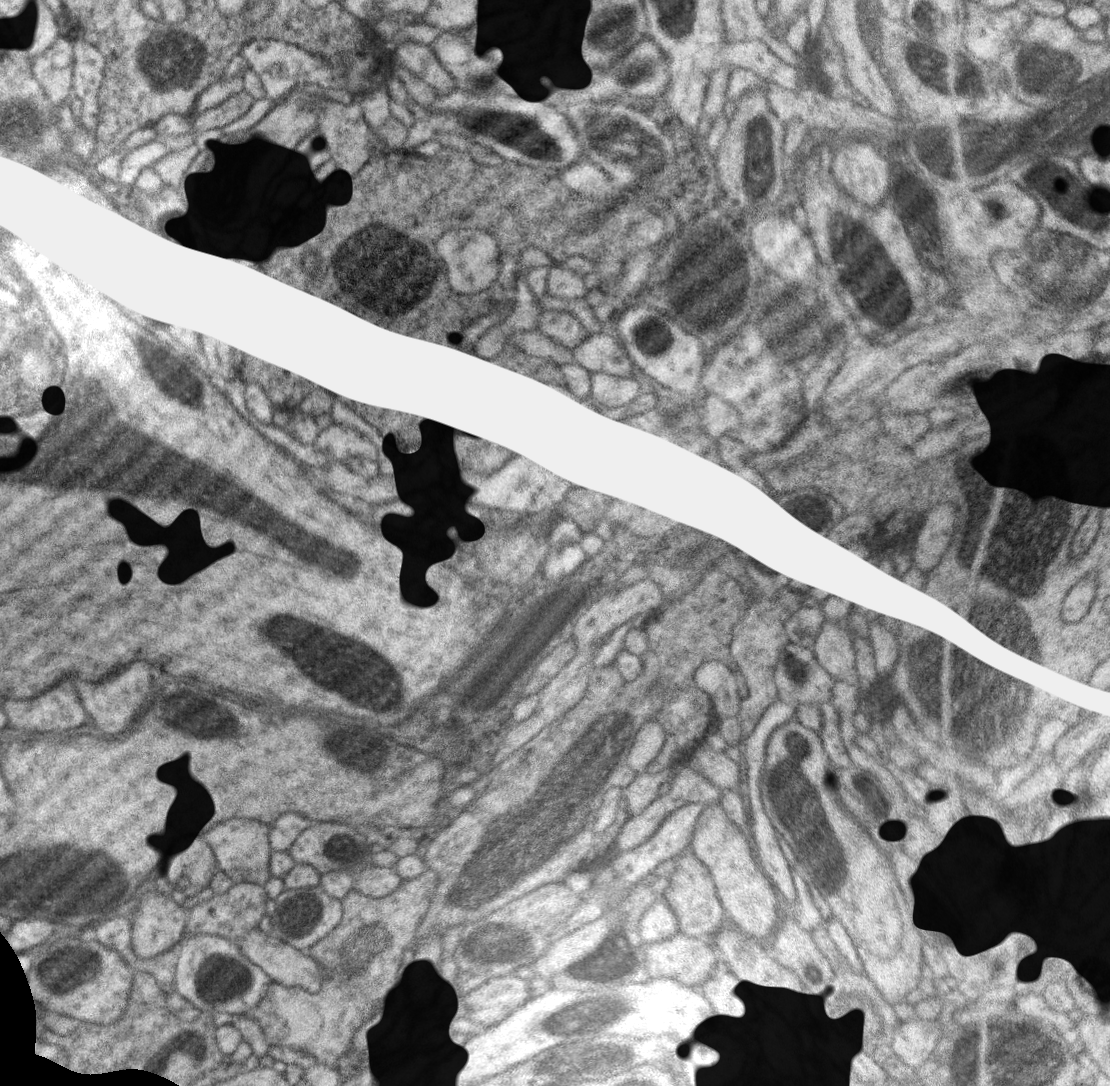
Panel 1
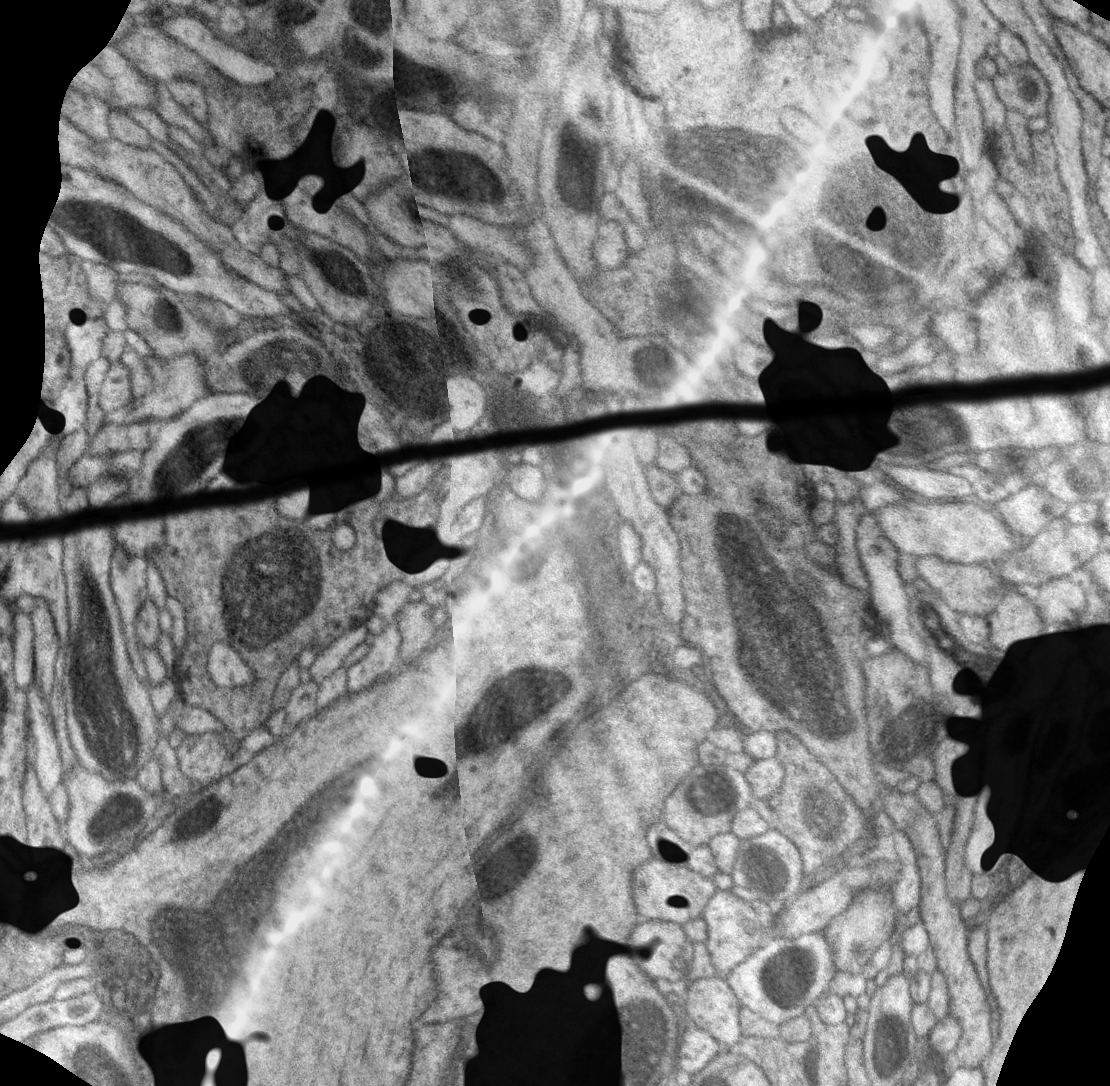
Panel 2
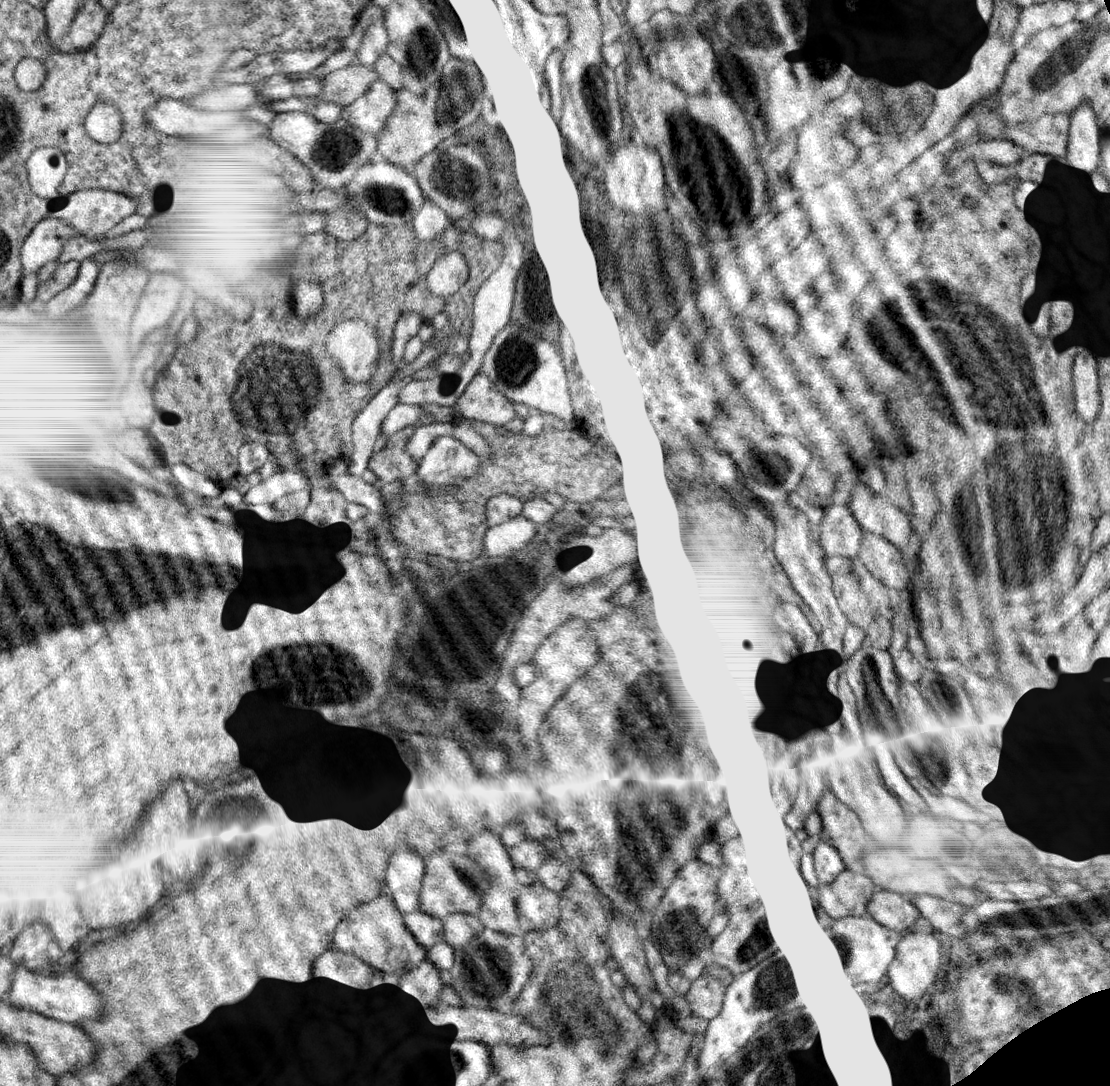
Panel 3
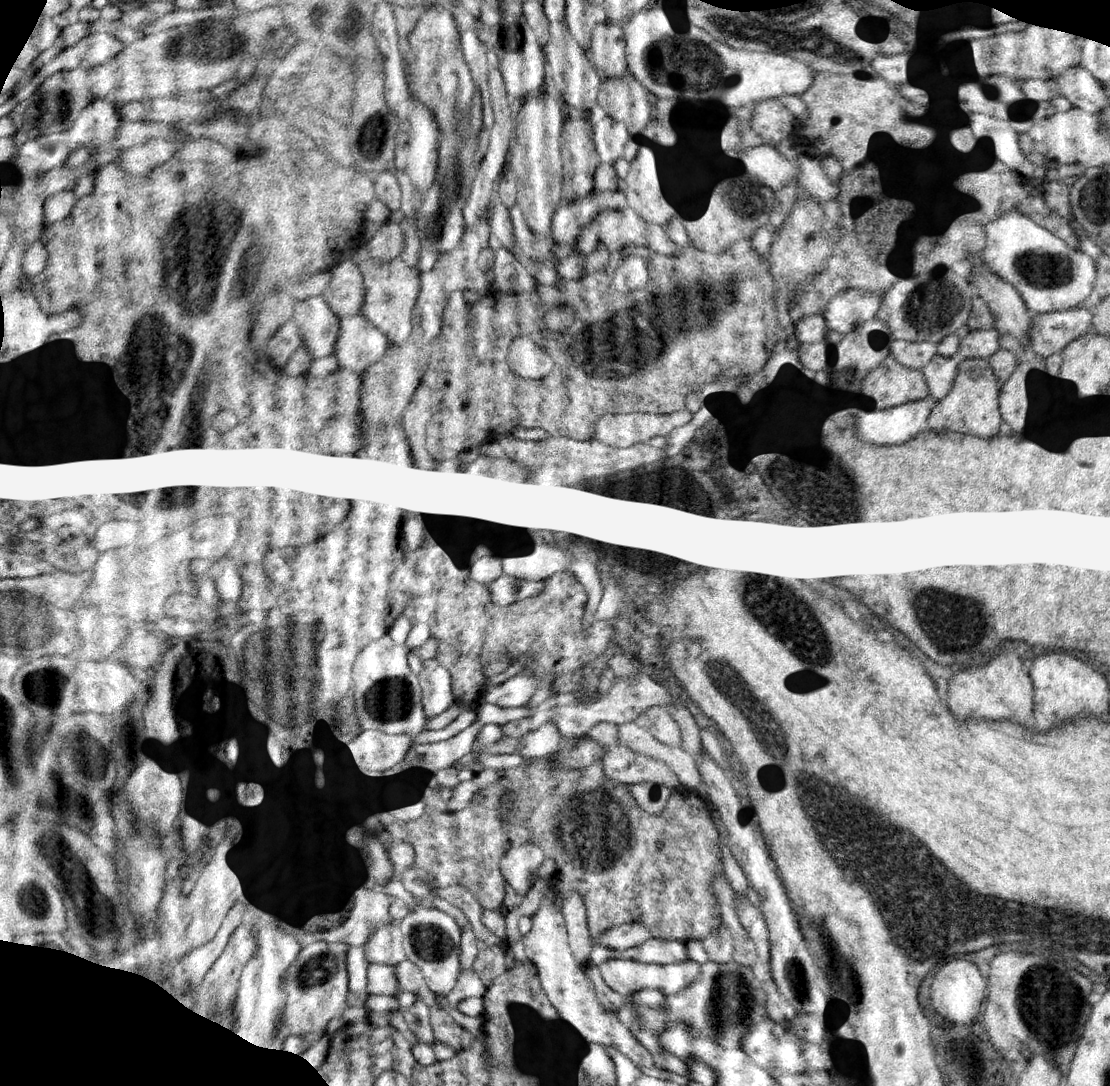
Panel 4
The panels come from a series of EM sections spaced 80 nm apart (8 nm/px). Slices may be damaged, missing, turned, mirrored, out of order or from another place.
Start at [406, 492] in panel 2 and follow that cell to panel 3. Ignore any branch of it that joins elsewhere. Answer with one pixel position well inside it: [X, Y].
[401, 416]

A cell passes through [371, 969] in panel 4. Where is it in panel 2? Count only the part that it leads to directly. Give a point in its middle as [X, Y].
[117, 390]

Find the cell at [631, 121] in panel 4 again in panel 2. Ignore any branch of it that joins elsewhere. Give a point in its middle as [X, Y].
[1016, 625]

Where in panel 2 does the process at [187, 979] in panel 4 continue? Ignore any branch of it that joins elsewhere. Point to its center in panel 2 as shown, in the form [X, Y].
[124, 128]

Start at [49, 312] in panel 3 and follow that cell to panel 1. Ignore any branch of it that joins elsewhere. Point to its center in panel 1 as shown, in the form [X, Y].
[280, 67]

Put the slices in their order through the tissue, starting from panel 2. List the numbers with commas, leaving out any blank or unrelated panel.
2, 1, 3, 4

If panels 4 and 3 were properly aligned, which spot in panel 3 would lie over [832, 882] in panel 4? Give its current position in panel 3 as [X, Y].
[121, 530]

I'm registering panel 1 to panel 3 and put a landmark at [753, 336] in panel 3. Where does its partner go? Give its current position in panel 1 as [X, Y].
[872, 413]

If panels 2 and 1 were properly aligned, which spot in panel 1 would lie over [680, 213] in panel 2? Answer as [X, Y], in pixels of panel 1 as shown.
[969, 480]

